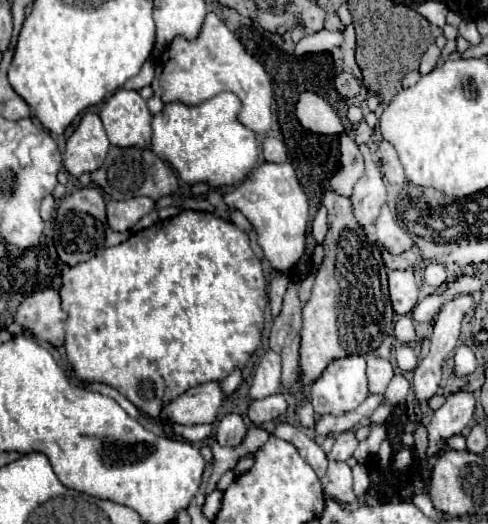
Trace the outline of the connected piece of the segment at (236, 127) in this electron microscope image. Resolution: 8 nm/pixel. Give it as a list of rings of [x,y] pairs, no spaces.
[[[222,92],[198,106],[166,104],[164,110],[152,118],[154,136],[150,150],[168,162],[186,184],[204,182],[210,188],[234,186],[242,182],[258,162],[256,134],[236,120],[238,110],[240,100],[230,92]]]

